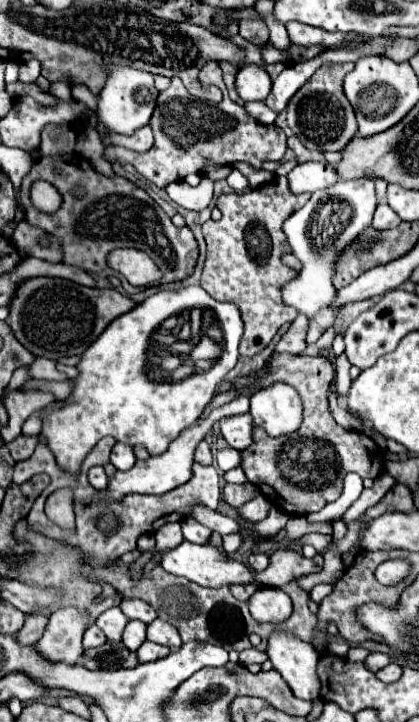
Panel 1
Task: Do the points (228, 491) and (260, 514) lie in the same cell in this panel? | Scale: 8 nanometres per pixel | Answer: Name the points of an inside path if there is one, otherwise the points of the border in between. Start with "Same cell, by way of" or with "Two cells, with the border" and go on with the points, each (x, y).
Two cells, with the border (237, 509), (246, 504), (247, 502), (251, 501), (261, 493)

